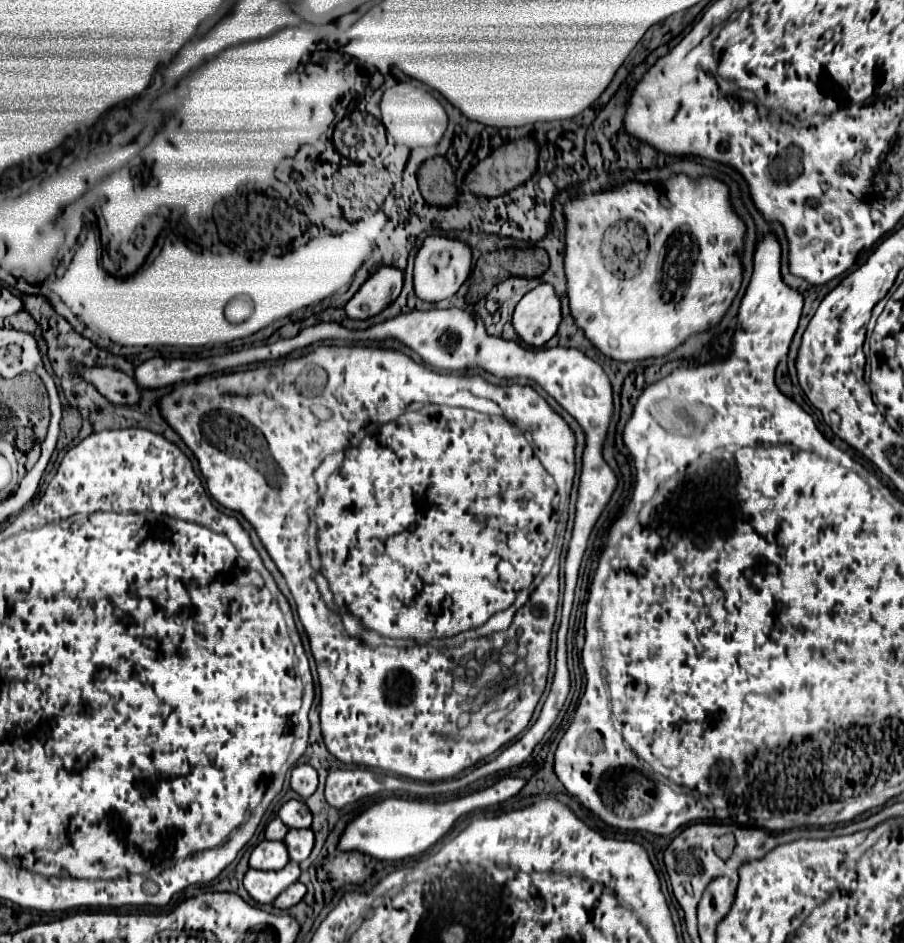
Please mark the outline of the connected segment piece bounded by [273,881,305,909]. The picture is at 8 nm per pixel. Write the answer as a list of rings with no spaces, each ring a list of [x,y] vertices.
[[[297,881],[293,887],[287,887],[287,889],[273,901],[273,905],[275,905],[277,909],[289,909],[289,907],[297,905],[297,903],[303,899],[303,895],[305,895],[305,885]]]

